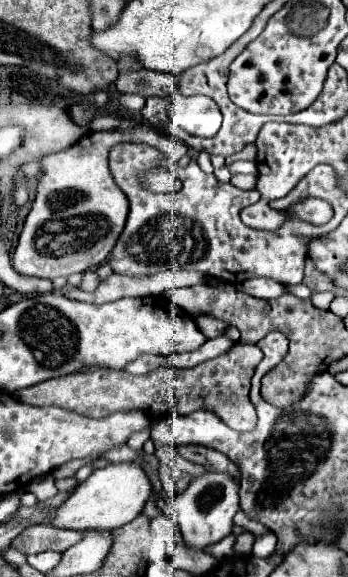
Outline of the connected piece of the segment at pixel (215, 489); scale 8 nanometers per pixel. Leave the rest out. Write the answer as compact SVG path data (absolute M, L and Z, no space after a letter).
M207 472L205 476L195 478L189 488L175 498L175 508L185 546L193 552L207 554L211 544L217 544L221 538L231 534L233 516L239 510L239 484L235 484L235 480L231 480L227 474Z

